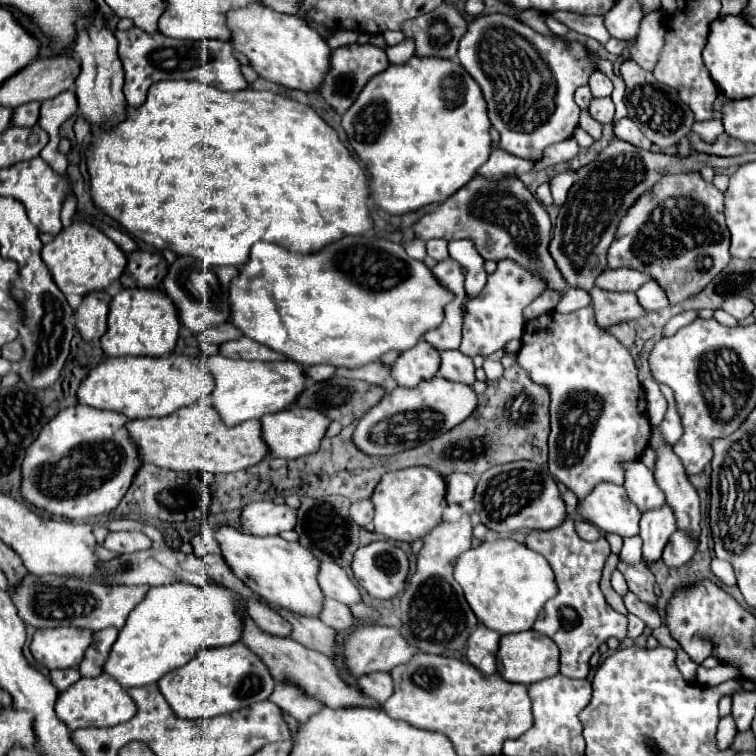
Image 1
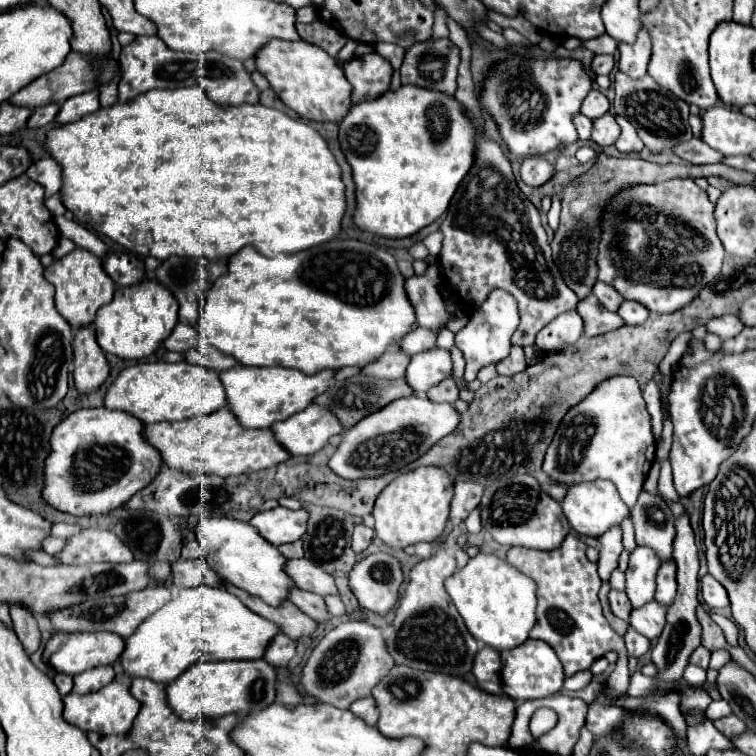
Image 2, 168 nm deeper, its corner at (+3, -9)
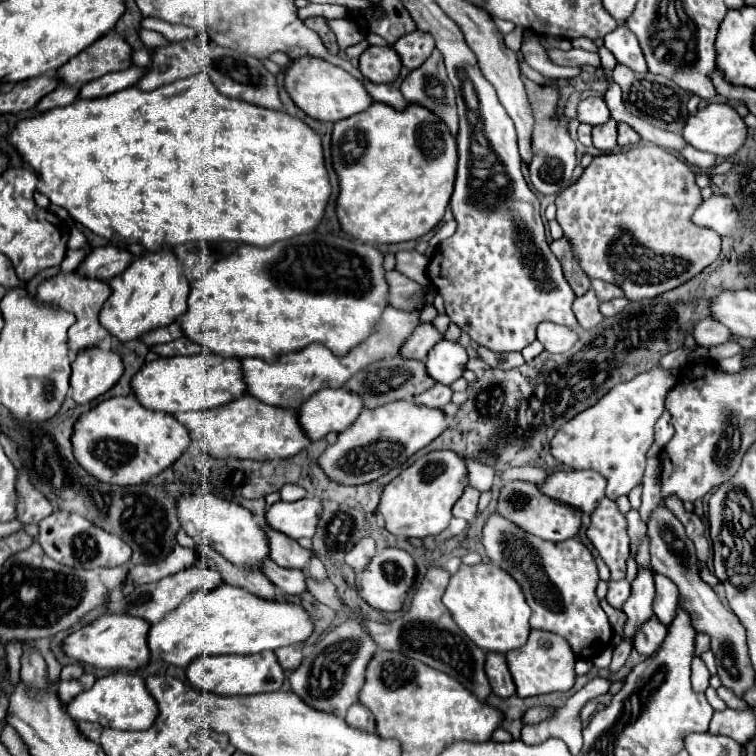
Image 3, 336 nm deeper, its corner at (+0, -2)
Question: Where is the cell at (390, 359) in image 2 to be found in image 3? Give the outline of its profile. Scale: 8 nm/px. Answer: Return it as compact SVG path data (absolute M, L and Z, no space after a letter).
M421 323L415 329L415 333L411 335L411 339L403 345L401 355L411 357L411 359L425 361L427 359L427 353L431 351L431 347L435 347L441 339L443 339L443 335L431 323Z

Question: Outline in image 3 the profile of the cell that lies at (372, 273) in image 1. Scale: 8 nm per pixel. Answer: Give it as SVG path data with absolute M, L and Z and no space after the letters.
M305 233L273 243L271 247L239 245L231 255L219 259L205 275L191 283L187 311L175 319L187 339L221 357L261 357L275 361L281 353L301 351L311 343L323 343L335 355L345 355L361 343L387 307L387 281L383 255L365 243L351 239Z

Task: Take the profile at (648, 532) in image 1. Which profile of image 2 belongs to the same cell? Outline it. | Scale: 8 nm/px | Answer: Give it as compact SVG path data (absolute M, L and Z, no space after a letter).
M638 546L630 554L630 564L626 570L626 594L634 608L644 606L654 600L656 594L656 572L660 568L660 558L656 550L648 546Z

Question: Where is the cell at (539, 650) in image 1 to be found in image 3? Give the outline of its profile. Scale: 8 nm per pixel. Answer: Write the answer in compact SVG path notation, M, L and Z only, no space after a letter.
M531 629L529 641L523 647L507 653L507 663L515 679L519 697L533 697L533 695L543 695L543 693L553 693L553 691L569 691L575 683L573 649L567 643L567 639L551 631Z

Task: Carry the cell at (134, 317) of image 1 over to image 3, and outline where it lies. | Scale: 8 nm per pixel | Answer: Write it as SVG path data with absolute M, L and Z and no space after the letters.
M171 247L159 249L159 251L145 251L141 257L137 257L127 271L113 277L109 281L111 295L103 303L101 309L101 325L115 335L119 341L139 339L143 333L165 327L175 321L175 317L183 315L187 307L187 295L189 295L189 281L183 275L183 267L179 259L175 257Z

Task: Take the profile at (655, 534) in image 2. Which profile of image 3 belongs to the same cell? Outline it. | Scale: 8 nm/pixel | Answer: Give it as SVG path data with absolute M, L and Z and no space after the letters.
M657 507L655 515L651 515L647 523L647 531L651 531L651 563L655 563L655 571L669 577L679 589L679 605L685 613L691 615L691 627L697 633L705 633L711 637L711 651L717 663L717 675L727 689L731 689L737 697L743 697L747 687L755 685L755 671L749 663L747 643L745 643L745 627L739 617L721 605L717 593L699 577L697 555L691 539L685 535L685 527L671 515L667 507Z

